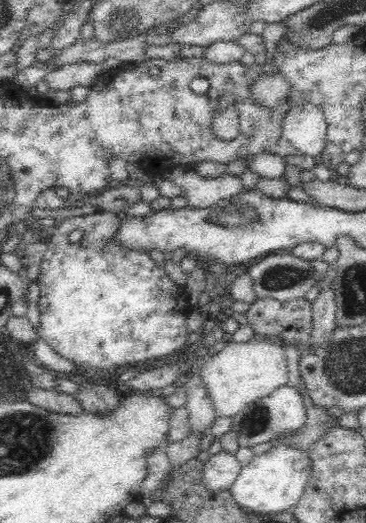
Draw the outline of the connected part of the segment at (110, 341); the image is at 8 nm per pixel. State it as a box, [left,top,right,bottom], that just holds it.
[36,208,195,374]

